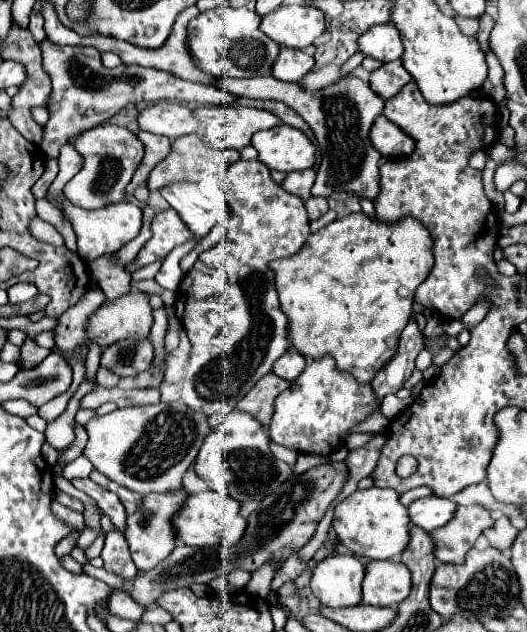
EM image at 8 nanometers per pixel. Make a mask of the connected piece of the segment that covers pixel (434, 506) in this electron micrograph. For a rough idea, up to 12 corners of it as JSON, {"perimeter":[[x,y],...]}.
{"perimeter":[[437,495],[409,505],[409,523],[433,531],[455,513],[455,503]]}

